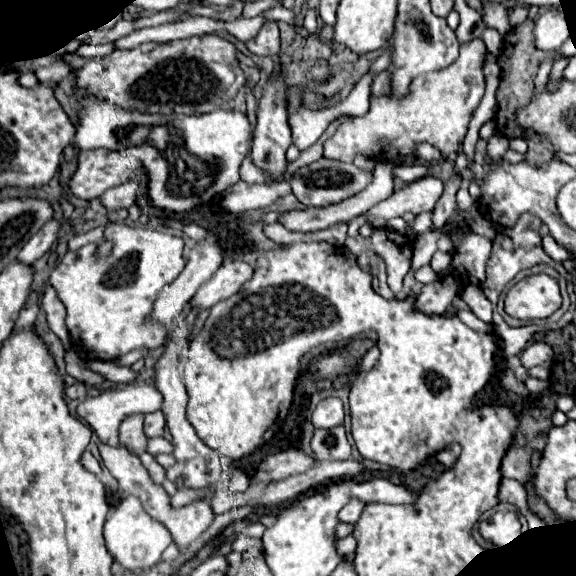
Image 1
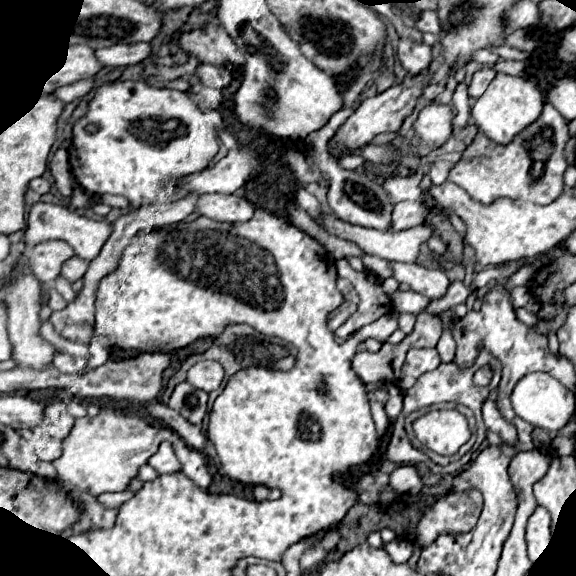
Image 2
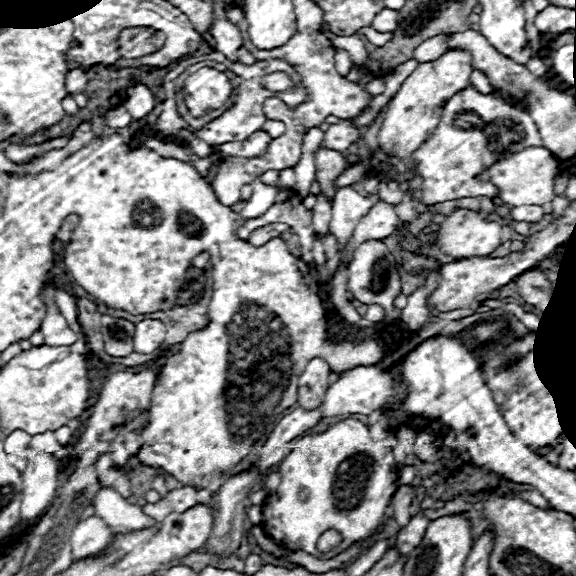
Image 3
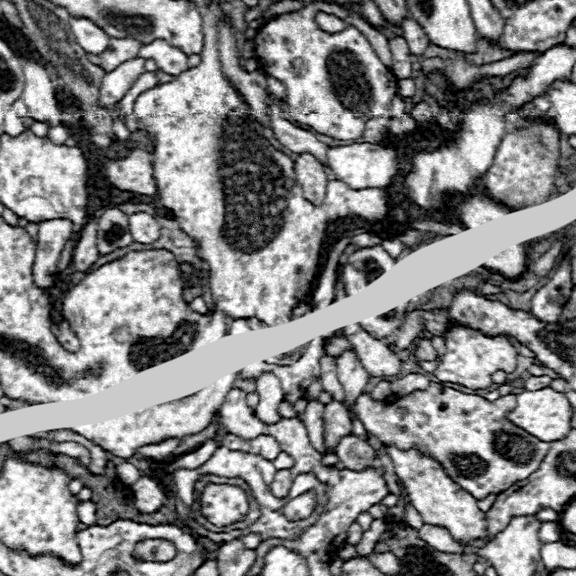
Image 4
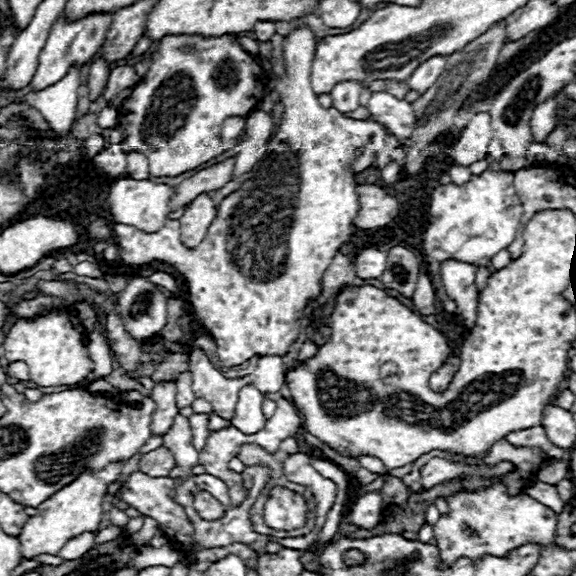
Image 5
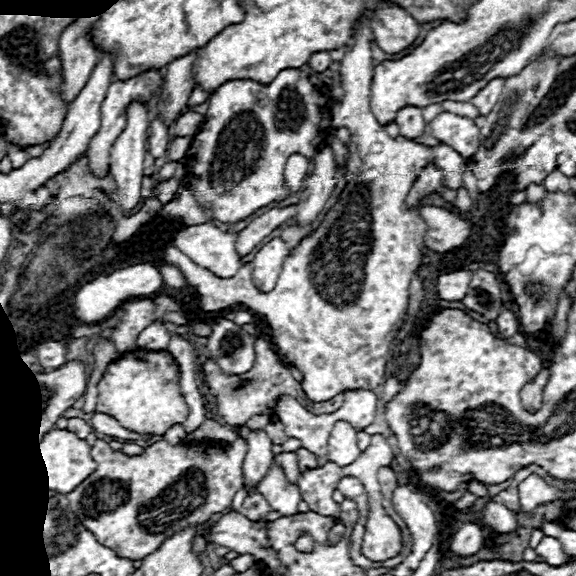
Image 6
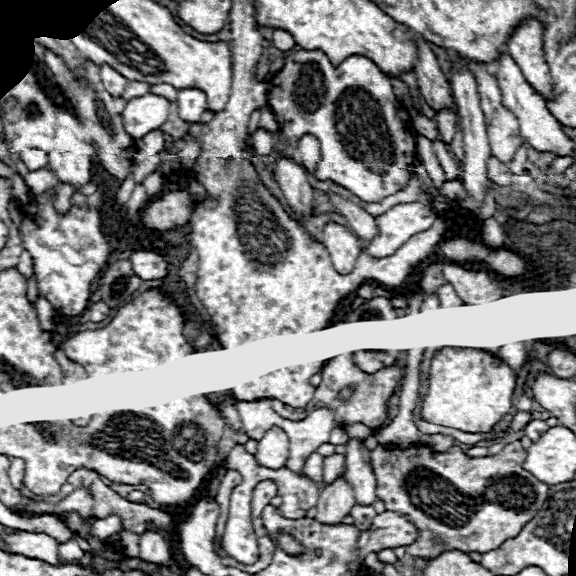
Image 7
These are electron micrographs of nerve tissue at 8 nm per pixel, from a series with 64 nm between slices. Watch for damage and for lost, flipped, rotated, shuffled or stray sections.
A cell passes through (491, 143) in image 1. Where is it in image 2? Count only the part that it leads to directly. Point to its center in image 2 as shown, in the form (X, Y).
(520, 295)

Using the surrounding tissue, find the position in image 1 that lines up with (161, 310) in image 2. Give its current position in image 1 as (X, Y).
(250, 397)

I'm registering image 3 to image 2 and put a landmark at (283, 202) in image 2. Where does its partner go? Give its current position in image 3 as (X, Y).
(340, 338)

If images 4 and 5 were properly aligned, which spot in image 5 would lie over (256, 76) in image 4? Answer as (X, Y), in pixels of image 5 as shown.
(258, 112)

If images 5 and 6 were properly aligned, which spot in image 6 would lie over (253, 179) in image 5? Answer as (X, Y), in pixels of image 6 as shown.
(326, 212)

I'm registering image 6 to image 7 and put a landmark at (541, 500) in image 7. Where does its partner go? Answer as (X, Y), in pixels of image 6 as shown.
(74, 507)

